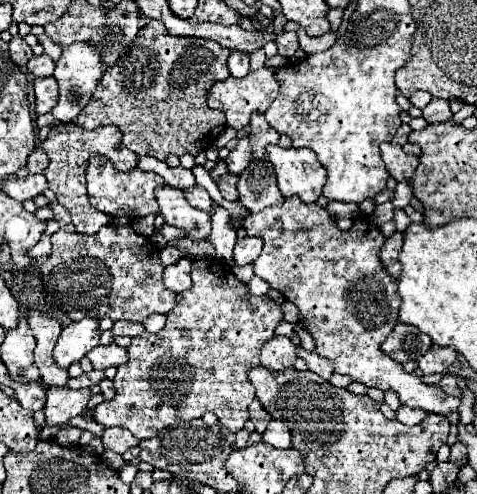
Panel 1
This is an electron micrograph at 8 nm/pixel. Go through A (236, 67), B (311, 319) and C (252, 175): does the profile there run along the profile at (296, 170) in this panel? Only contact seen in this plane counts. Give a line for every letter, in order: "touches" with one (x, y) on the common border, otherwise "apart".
A: apart
B: touches (300, 199)
C: touches (275, 176)

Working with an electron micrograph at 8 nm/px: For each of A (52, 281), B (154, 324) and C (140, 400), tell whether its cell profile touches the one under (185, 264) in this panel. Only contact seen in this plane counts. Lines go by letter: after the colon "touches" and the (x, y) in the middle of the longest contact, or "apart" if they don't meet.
A: touches (165, 284)
B: apart
C: touches (190, 279)

